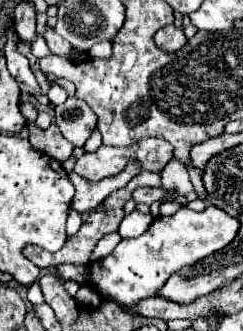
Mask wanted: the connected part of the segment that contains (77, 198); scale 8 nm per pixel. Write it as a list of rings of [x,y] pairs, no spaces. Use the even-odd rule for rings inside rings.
[[[131,160],[123,172],[111,178],[103,178],[99,182],[91,182],[79,174],[69,174],[69,180],[75,184],[75,196],[73,196],[73,208],[79,212],[89,212],[97,208],[111,192],[117,192],[119,188],[125,188],[127,182],[141,172],[141,164],[137,160]]]

